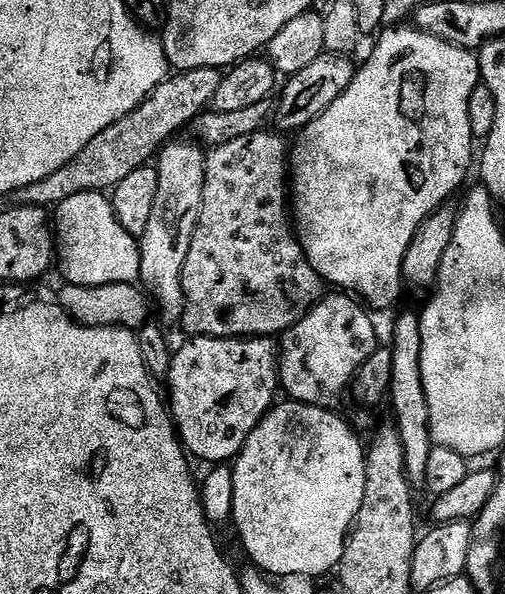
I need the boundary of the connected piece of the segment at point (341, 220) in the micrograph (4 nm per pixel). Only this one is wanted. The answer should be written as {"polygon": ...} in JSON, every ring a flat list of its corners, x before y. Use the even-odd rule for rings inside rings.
{"polygon":[[415,27,385,28,379,34,378,40,380,42,373,47,368,62,357,68,350,87,346,87,346,91,342,91,342,95,338,95,338,99,334,99,334,103,330,103,330,107,326,107,322,115,318,115,299,130,297,137,300,138,297,139,296,145,294,141,290,149,290,205,294,210,294,232,304,248,306,259,310,259,314,271,318,271,320,278,327,284,329,281,337,290,355,295,373,310,388,309,394,301,399,299,400,285,402,286,402,263,406,255,406,247,410,247,410,239,414,239,414,231,418,231,418,227,422,227,424,220,451,198,448,196,467,179,468,168,471,165,473,168,474,138,468,108,474,87,481,84,480,58,473,50,451,45]]}

